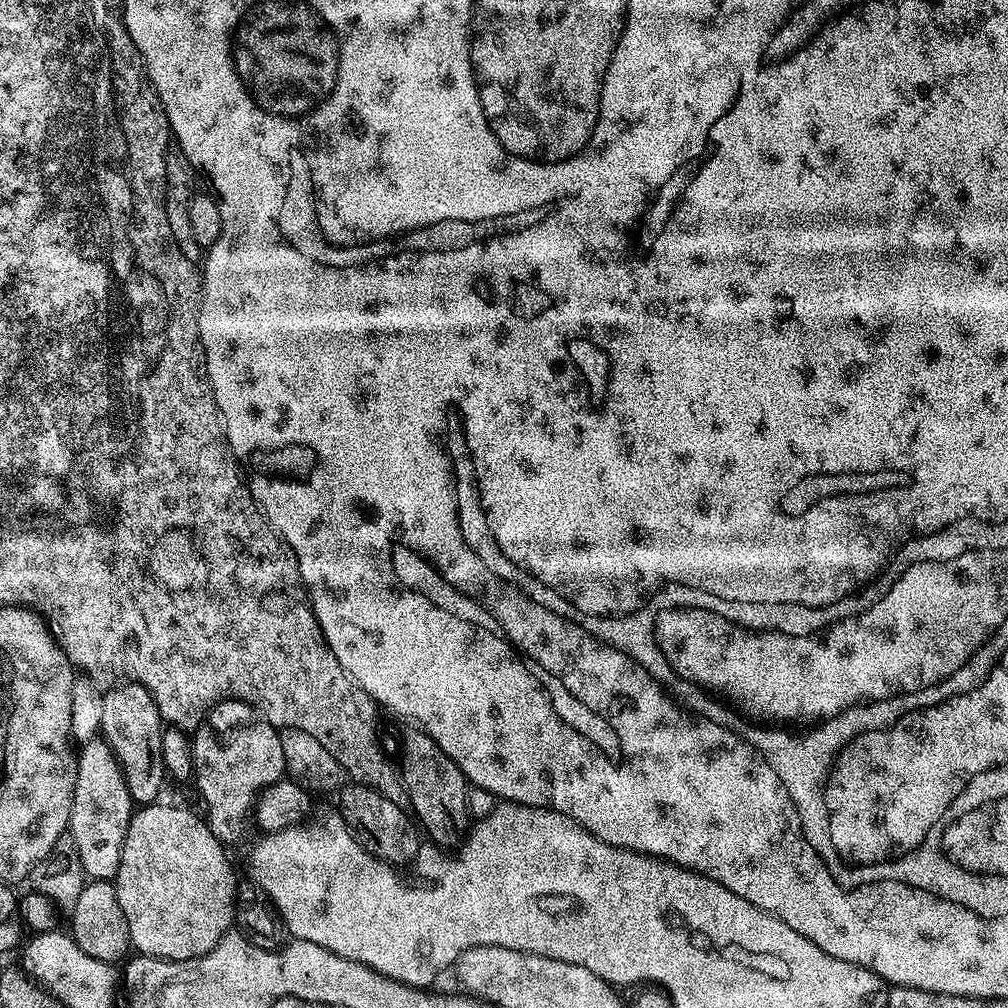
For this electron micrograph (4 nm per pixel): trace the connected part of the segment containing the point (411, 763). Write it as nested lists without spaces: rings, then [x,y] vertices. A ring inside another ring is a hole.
[[[419,726],[408,727],[412,728],[408,728],[404,732],[402,779],[410,797],[411,811],[414,813],[415,819],[422,825],[423,831],[425,833],[428,831],[428,836],[432,839],[429,841],[435,847],[441,850],[459,849],[470,831],[470,815],[468,811],[468,792],[470,788],[466,783],[464,772],[438,747],[434,742],[434,738],[430,738],[423,728]]]

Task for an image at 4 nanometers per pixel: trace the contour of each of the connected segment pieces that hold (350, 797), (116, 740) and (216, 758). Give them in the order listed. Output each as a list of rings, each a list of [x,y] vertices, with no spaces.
[[[355,782],[345,785],[340,790],[338,799],[341,819],[372,856],[393,866],[401,866],[400,864],[410,861],[413,863],[417,859],[422,847],[422,841],[418,838],[420,830],[403,805],[390,801],[380,791]]]
[[[120,682],[104,692],[102,702],[102,738],[116,755],[116,761],[124,772],[126,790],[133,805],[157,803],[161,799],[166,773],[162,762],[162,734],[165,725],[158,714],[154,698],[141,684]]]
[[[251,722],[223,734],[201,726],[190,736],[192,775],[194,785],[200,791],[200,800],[204,803],[202,812],[208,829],[225,846],[236,844],[243,838],[248,828],[248,816],[250,820],[250,813],[261,793],[271,784],[277,784],[286,772],[279,731],[267,722],[259,723]]]

